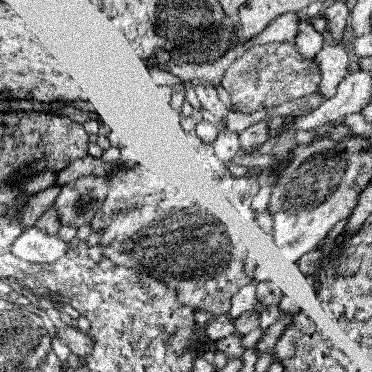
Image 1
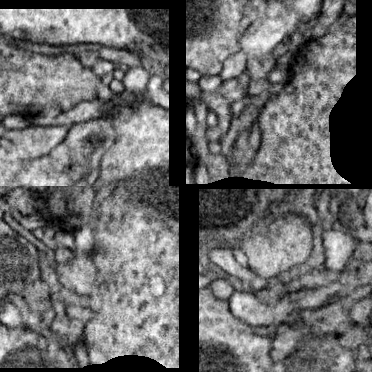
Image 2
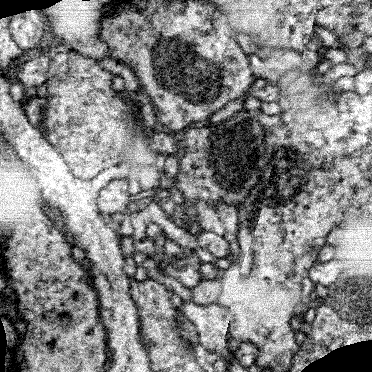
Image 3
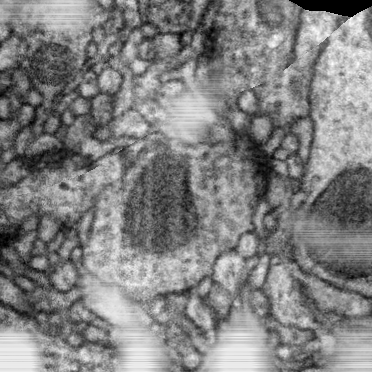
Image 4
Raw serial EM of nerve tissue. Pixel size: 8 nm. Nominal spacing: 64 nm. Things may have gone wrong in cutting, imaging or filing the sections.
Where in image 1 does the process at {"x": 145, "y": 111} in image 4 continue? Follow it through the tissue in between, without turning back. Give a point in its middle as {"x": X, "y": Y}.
{"x": 49, "y": 223}

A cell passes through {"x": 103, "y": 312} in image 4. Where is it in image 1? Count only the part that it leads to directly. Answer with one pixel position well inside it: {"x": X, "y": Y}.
{"x": 323, "y": 180}

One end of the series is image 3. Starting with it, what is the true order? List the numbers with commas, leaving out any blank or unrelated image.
3, 1, 2, 4

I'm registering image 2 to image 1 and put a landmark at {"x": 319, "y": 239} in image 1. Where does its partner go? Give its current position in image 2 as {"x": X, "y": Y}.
{"x": 288, "y": 35}

